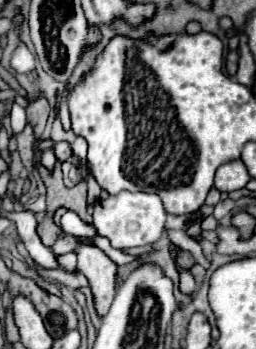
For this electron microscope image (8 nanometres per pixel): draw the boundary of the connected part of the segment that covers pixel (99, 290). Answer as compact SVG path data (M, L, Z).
M64 232L52 246L52 252L54 254L74 252L78 256L76 270L88 278L88 282L92 286L96 310L100 316L104 316L114 300L114 294L116 294L116 286L114 286L116 264L100 248L96 248L92 244L84 244L76 236L70 236Z

